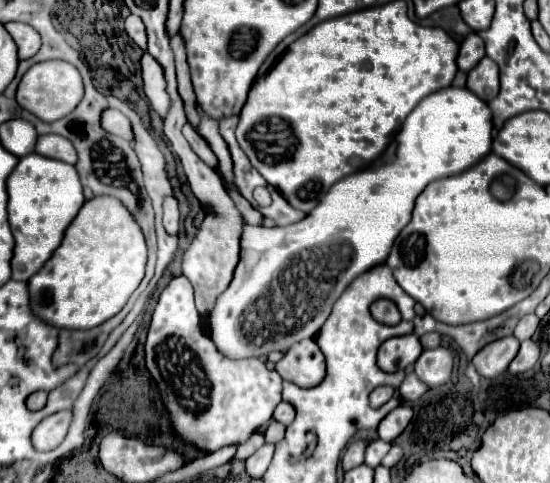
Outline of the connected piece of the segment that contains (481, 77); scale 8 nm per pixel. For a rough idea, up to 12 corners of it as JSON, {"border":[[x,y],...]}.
{"border":[[484,57],[466,87],[482,101],[498,95],[498,65]]}

